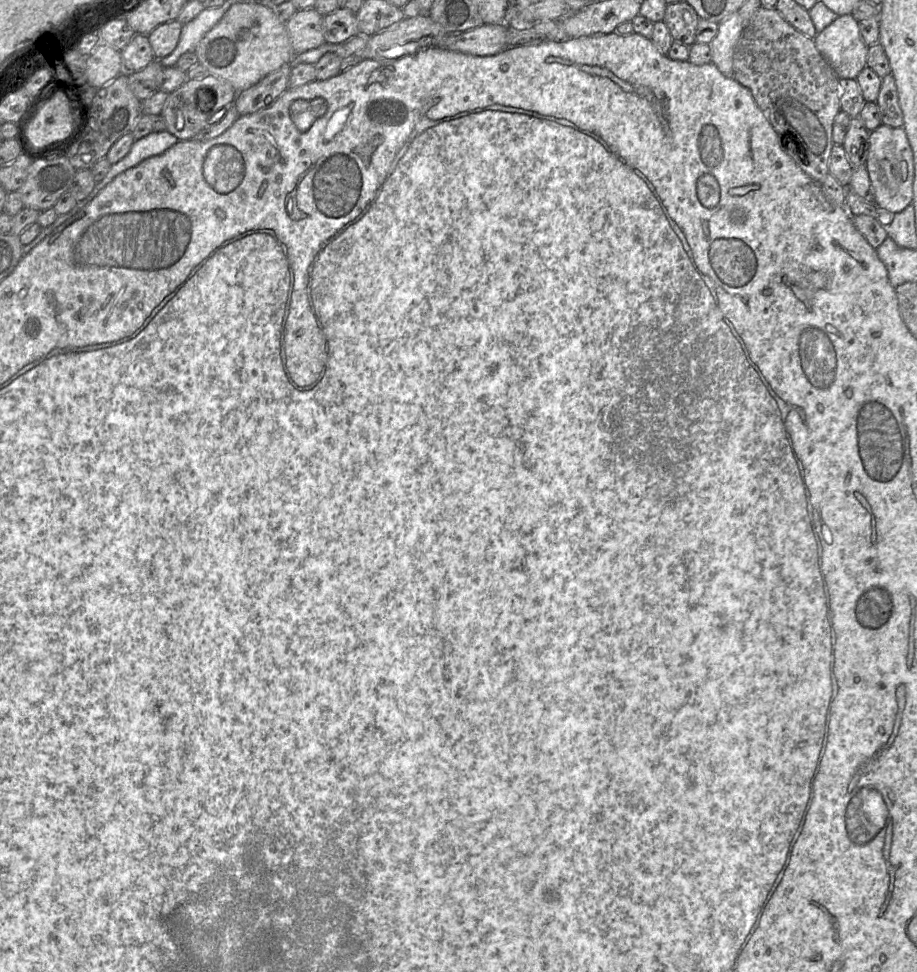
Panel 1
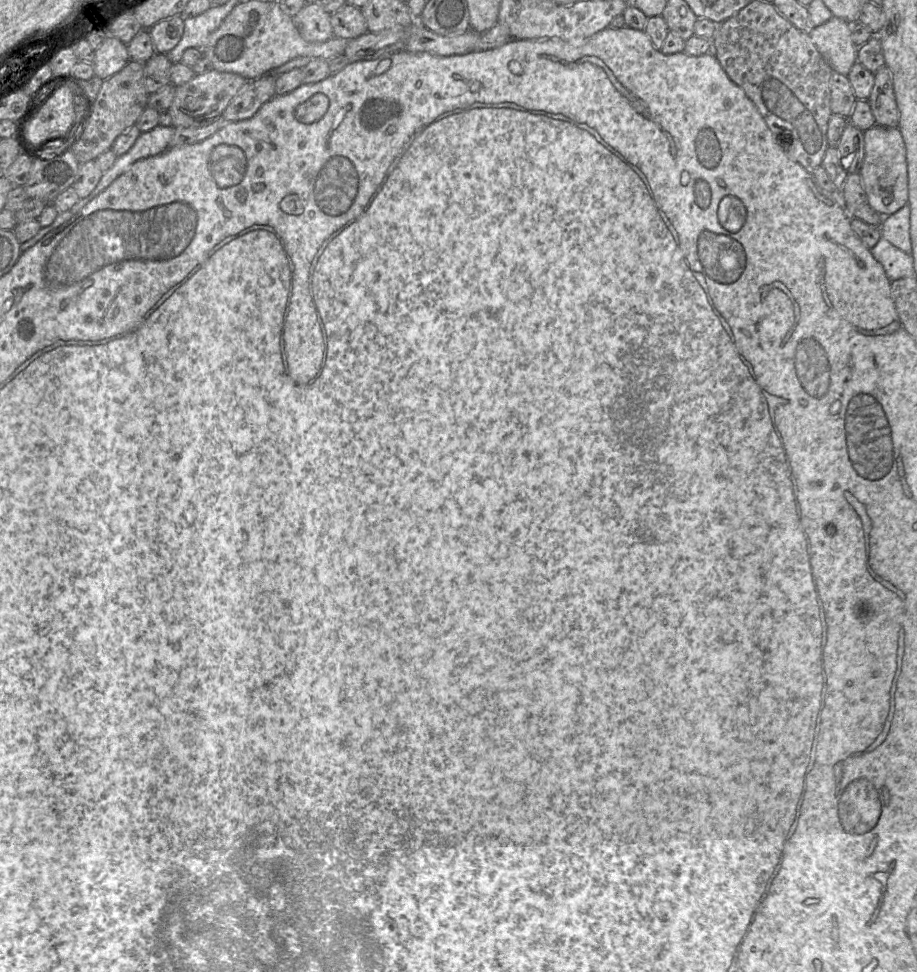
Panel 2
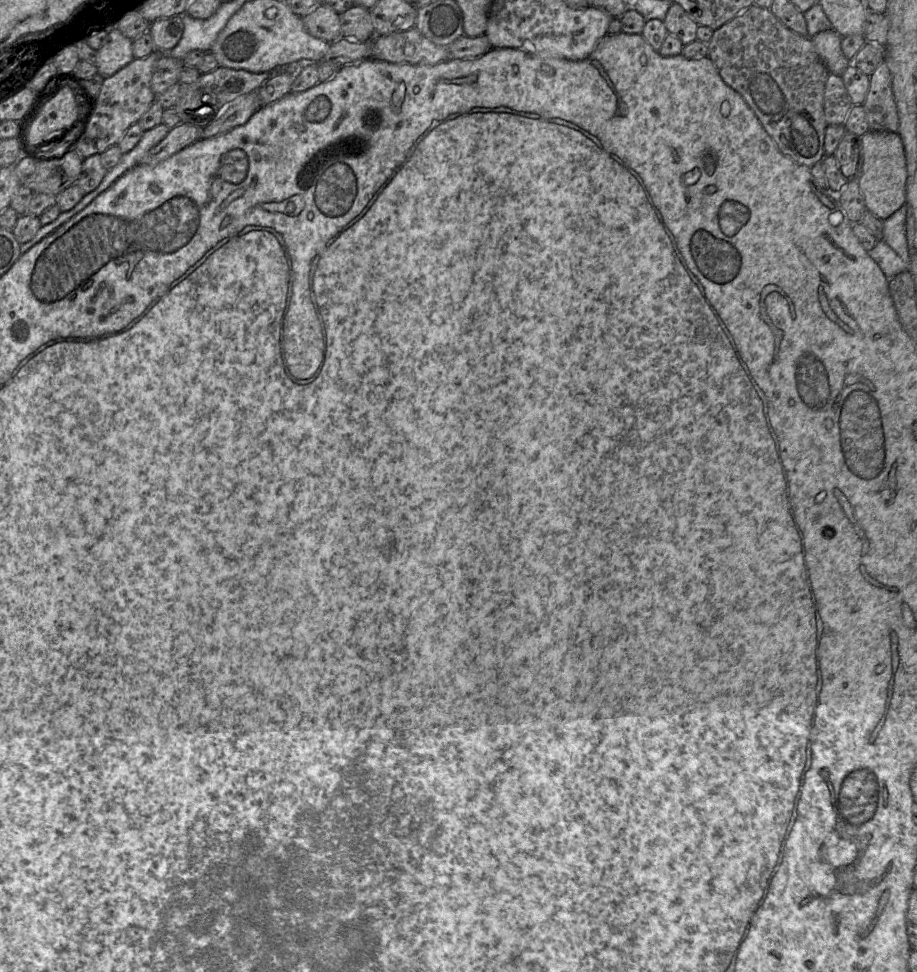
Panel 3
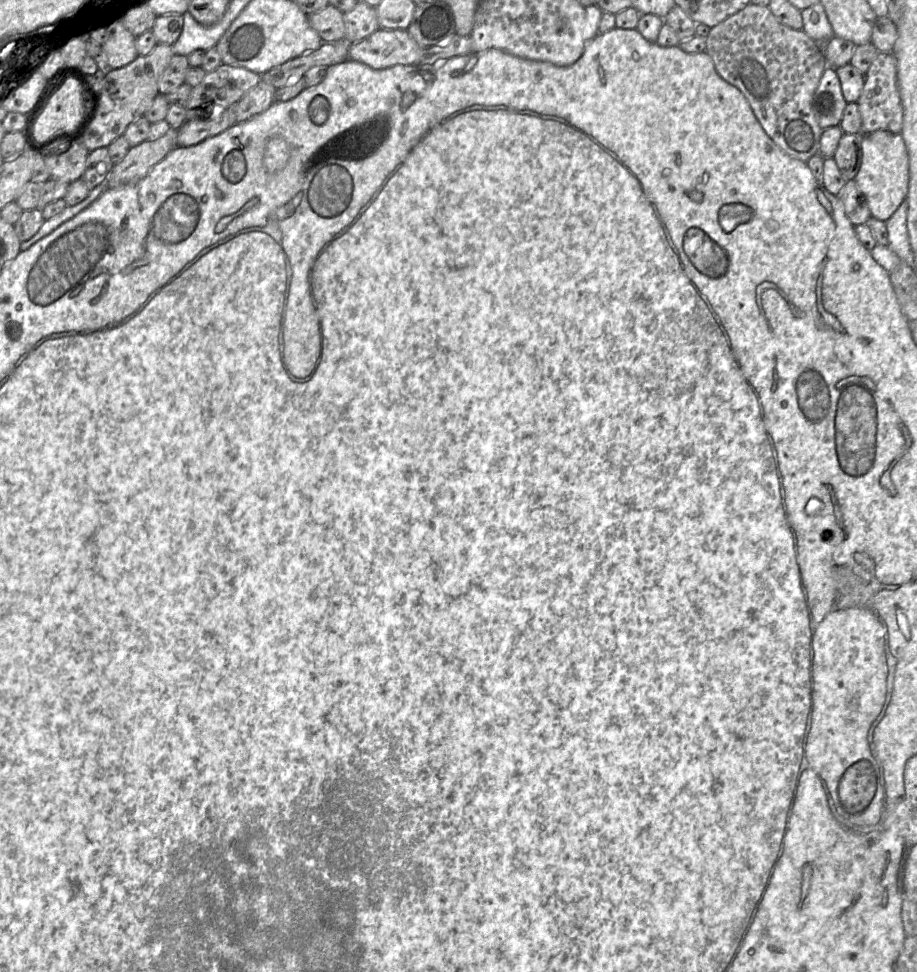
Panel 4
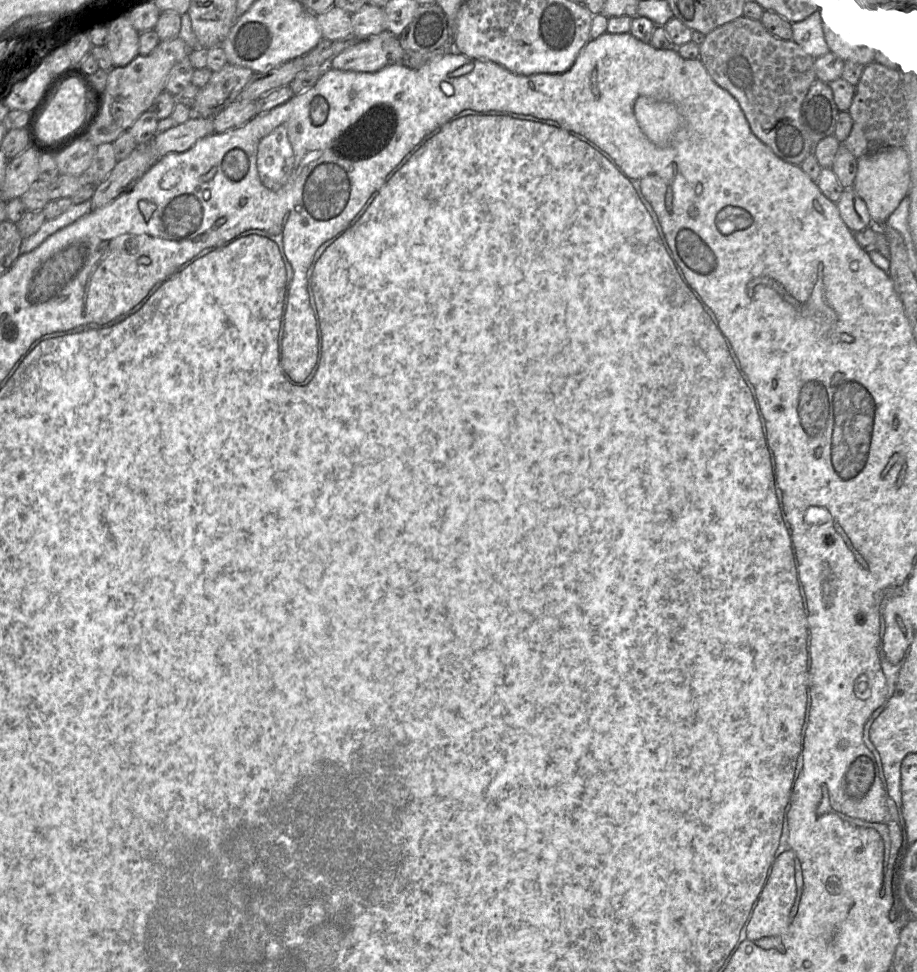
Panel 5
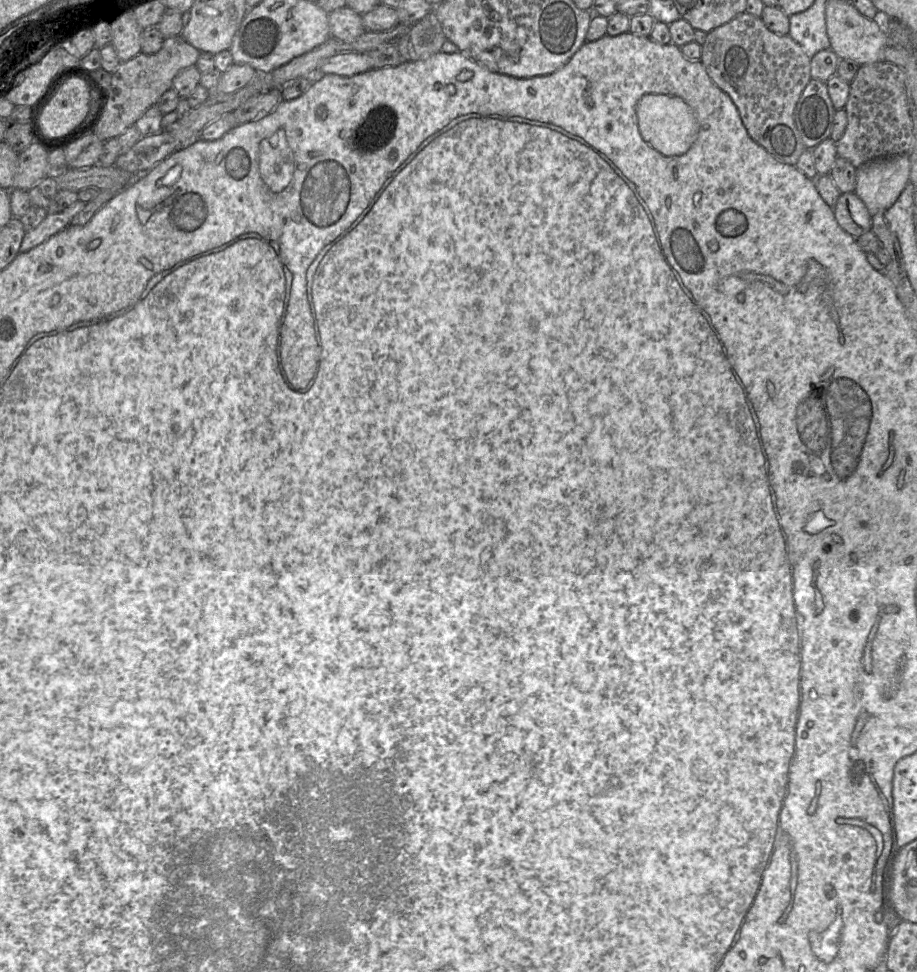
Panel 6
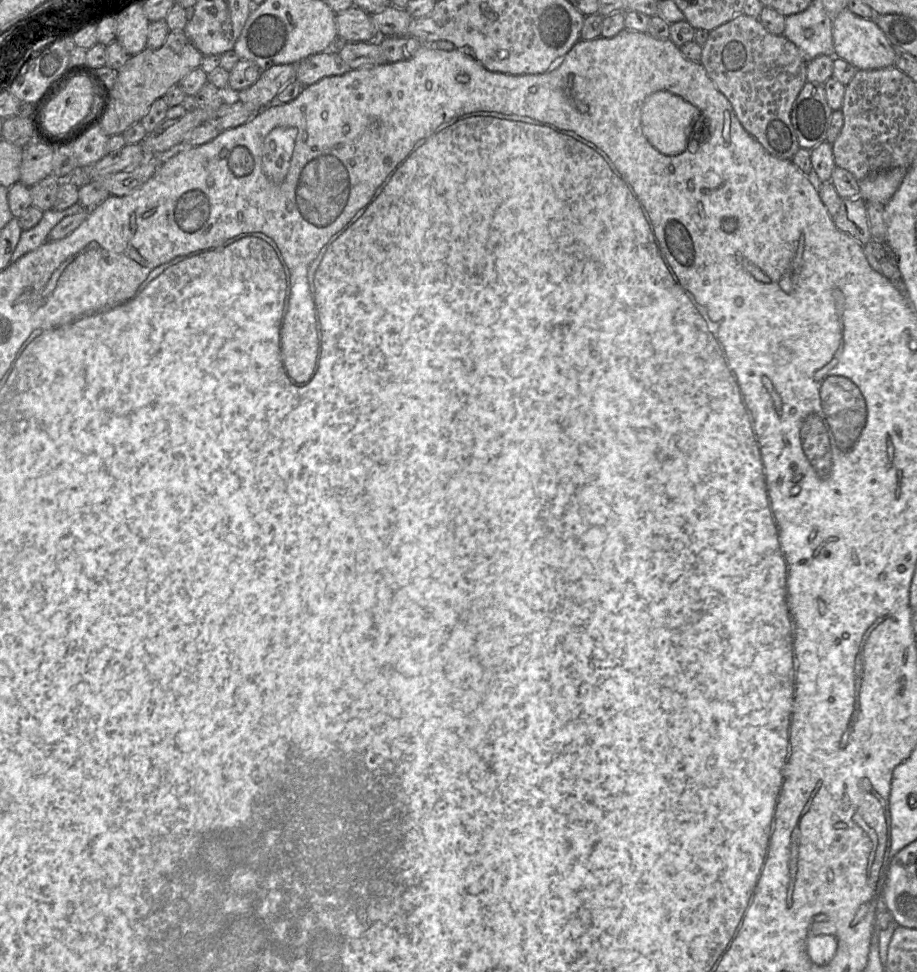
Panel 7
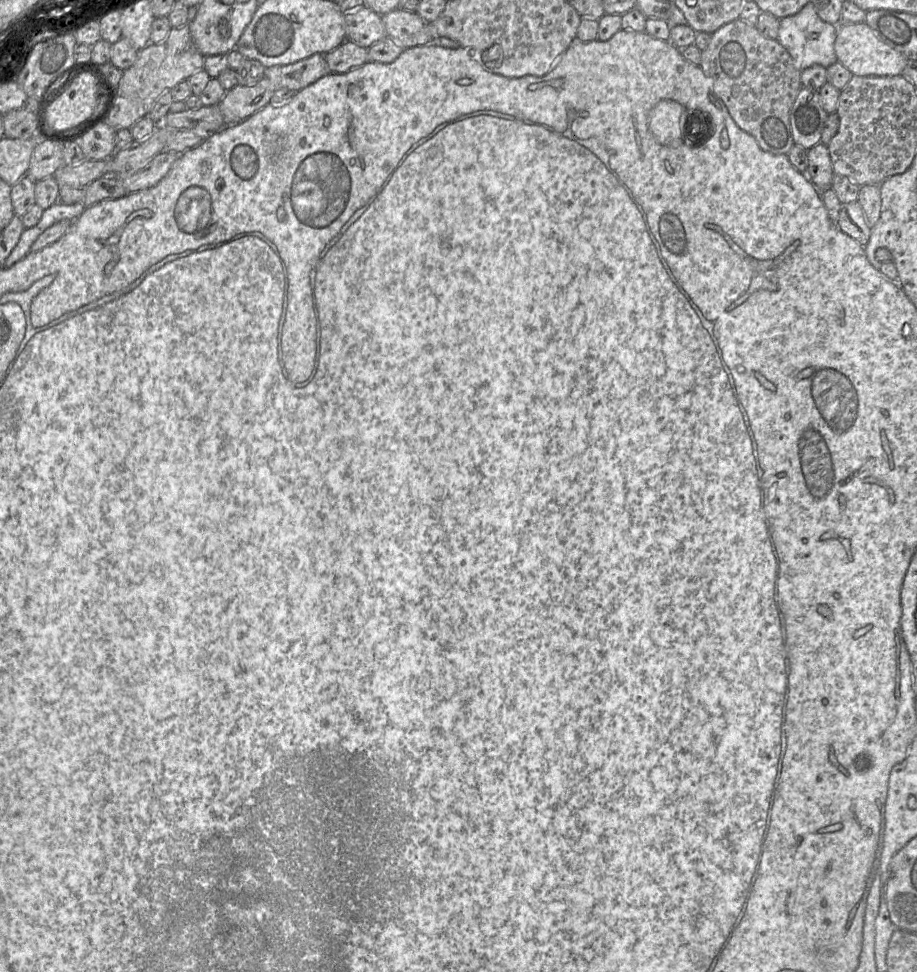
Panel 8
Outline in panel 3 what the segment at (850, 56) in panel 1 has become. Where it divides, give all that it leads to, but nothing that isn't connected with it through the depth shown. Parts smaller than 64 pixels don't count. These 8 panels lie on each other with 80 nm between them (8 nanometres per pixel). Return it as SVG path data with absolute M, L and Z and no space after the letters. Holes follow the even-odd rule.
M830 29L819 32L811 40L829 72L841 76L851 63L842 51L842 36Z

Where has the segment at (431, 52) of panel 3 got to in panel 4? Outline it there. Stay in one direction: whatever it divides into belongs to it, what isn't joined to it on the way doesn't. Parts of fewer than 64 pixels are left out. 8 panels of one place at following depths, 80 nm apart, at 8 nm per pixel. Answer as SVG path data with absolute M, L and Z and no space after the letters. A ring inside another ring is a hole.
M379 28L363 40L350 44L347 60L385 69L394 65L418 65L423 51L407 30Z

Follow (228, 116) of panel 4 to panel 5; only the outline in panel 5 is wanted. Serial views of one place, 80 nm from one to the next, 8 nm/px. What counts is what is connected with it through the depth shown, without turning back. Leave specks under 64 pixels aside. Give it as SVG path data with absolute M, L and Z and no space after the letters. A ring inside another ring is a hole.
M190 117L182 124L157 133L154 144L159 157L171 152L184 152L190 149L199 139L214 133L213 118Z

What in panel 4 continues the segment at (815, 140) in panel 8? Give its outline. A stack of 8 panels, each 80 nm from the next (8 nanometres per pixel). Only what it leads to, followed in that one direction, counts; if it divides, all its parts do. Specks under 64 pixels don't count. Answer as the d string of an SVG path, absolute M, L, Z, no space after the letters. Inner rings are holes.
M827 67L814 93L812 103L820 127L825 130L839 126L847 104L836 69Z

